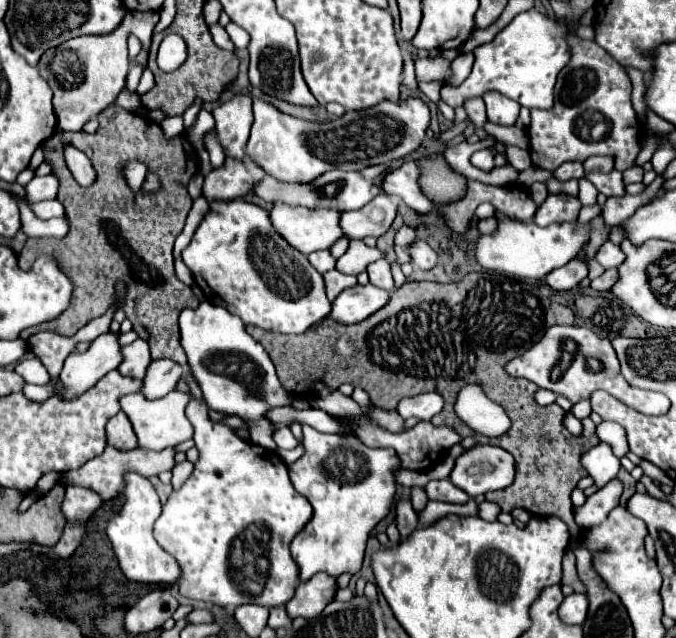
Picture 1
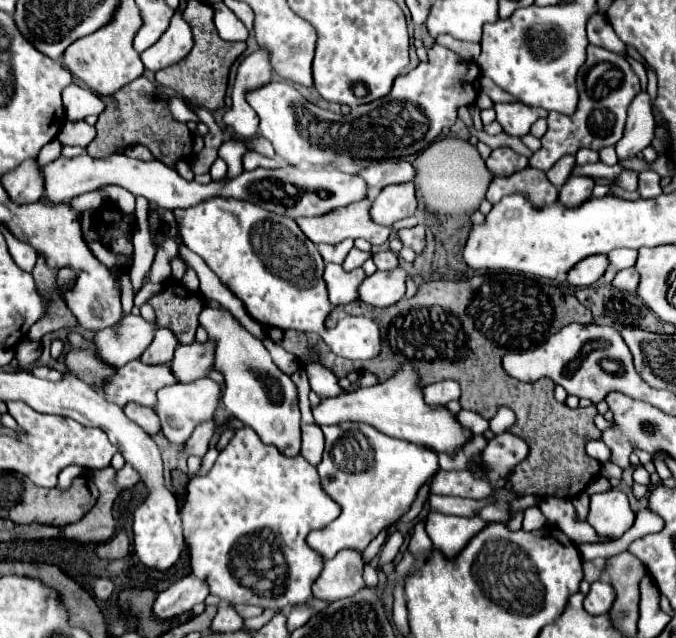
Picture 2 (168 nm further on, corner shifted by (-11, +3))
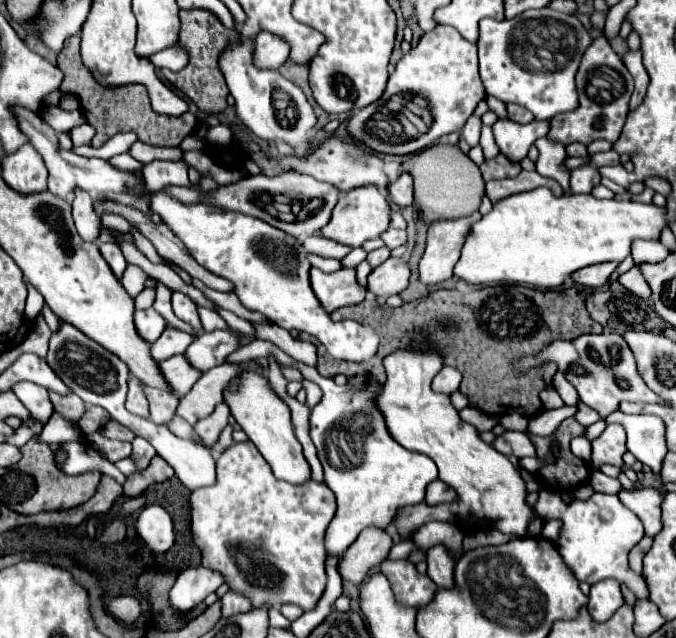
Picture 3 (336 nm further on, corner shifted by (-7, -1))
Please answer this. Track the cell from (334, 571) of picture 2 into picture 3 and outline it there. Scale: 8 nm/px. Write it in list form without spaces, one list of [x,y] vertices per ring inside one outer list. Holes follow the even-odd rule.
[[[376,526],[362,530],[358,540],[346,550],[340,562],[340,576],[348,582],[362,584],[370,568],[380,566],[388,558],[392,544],[394,540],[386,530],[380,530]]]

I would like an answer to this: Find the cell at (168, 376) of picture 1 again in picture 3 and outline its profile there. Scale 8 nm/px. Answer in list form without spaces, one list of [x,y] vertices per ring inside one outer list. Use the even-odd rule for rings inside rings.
[[[230,328],[212,330],[212,332],[202,332],[200,336],[196,336],[190,348],[186,350],[186,356],[196,370],[208,372],[214,366],[224,364],[226,358],[238,348],[240,348],[238,332]]]

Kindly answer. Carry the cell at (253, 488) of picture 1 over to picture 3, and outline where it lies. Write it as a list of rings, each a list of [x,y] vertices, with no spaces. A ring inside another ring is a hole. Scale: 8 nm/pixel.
[[[246,440],[230,446],[216,460],[218,480],[214,486],[194,490],[192,504],[192,536],[194,544],[202,552],[202,564],[212,570],[220,570],[232,590],[246,594],[252,606],[270,604],[274,608],[282,604],[298,604],[302,610],[312,610],[326,588],[326,548],[324,534],[336,512],[336,498],[332,490],[320,482],[308,480],[302,486],[294,486],[276,480],[268,462],[258,448]]]

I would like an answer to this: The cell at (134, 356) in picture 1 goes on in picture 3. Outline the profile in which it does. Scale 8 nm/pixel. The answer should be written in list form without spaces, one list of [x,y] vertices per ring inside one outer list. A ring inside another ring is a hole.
[[[166,328],[162,332],[162,336],[152,344],[152,356],[156,360],[164,360],[164,358],[170,358],[174,354],[184,354],[186,348],[194,342],[194,336],[182,332],[182,330],[176,330],[176,328]]]

